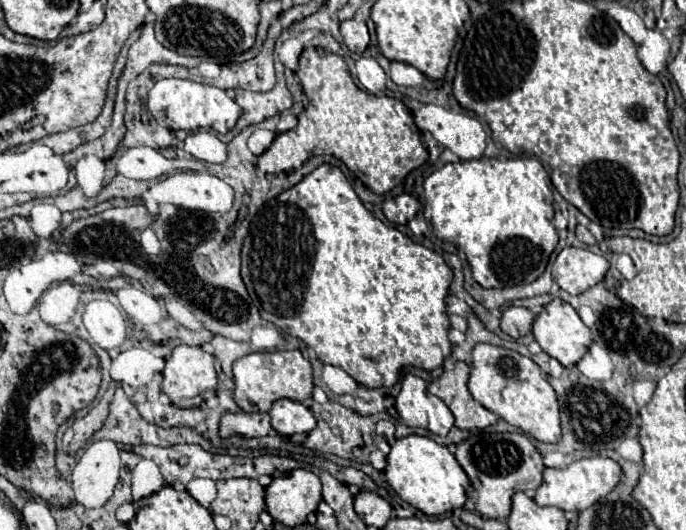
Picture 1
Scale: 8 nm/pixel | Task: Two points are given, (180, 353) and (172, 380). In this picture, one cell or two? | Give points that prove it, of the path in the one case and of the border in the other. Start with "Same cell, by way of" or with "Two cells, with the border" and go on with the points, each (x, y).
Same cell, by way of (169, 372)

